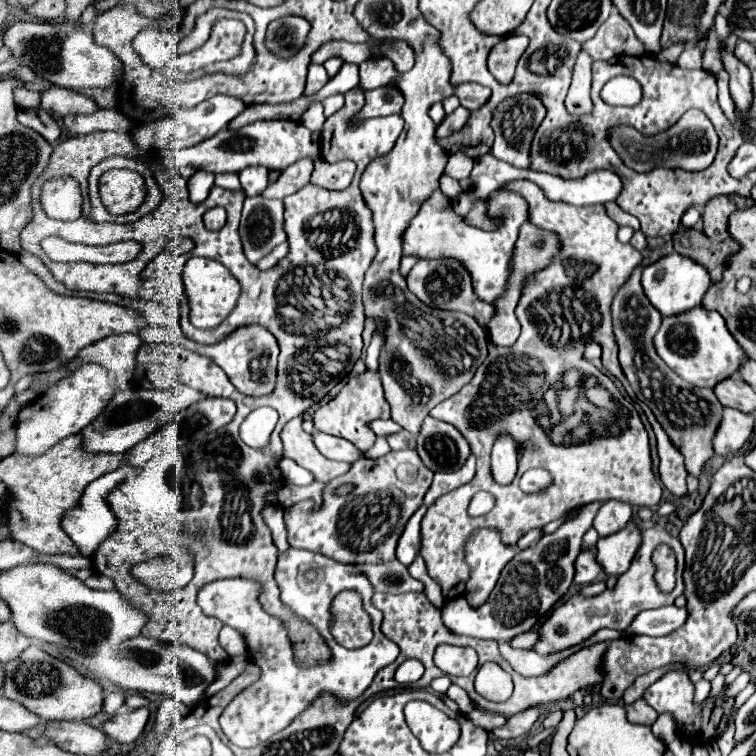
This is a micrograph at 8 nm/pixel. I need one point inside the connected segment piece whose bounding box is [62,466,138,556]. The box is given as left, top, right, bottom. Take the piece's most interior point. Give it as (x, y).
(91, 522)

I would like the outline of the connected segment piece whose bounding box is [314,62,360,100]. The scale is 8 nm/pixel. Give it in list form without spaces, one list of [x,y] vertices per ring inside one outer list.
[[[344,62],[340,72],[314,96],[314,100],[324,100],[326,96],[330,94],[344,94],[348,90],[354,88],[354,84],[358,84],[360,78],[358,78],[358,66],[356,64],[350,64],[350,62]]]

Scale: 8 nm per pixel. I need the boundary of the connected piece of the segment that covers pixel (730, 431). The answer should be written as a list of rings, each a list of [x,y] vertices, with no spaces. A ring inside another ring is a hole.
[[[724,408],[722,424],[714,438],[714,450],[720,456],[736,454],[748,440],[754,428],[754,416],[738,412],[734,408]]]

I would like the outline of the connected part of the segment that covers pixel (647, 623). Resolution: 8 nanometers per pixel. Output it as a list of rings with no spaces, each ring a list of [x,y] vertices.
[[[674,604],[658,610],[646,610],[634,618],[634,624],[630,624],[630,628],[626,628],[626,636],[634,634],[662,636],[680,628],[684,622],[686,622],[686,608],[676,608]]]

